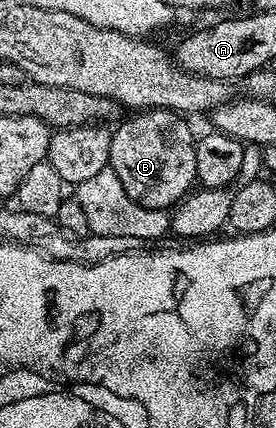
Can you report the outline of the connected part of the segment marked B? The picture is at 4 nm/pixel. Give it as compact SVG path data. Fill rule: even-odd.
M147 108L133 116L135 118L127 122L119 121L113 127L109 169L120 176L124 192L128 192L136 204L153 210L169 211L195 189L198 181L194 151L196 134L190 131L189 124L185 122L187 119L173 110Z

